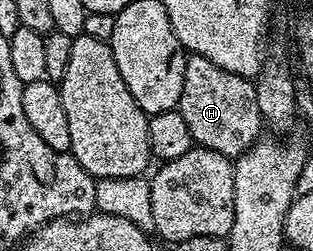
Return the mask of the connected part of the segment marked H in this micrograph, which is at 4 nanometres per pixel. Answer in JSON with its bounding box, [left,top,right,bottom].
[176,55,263,158]

